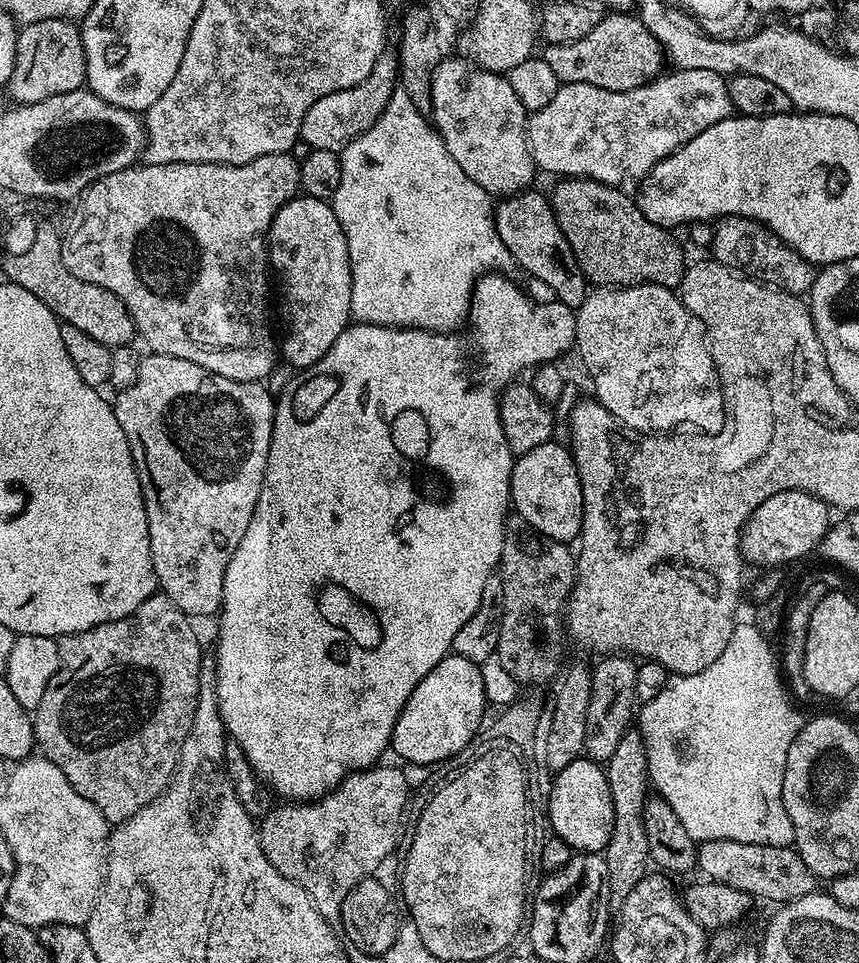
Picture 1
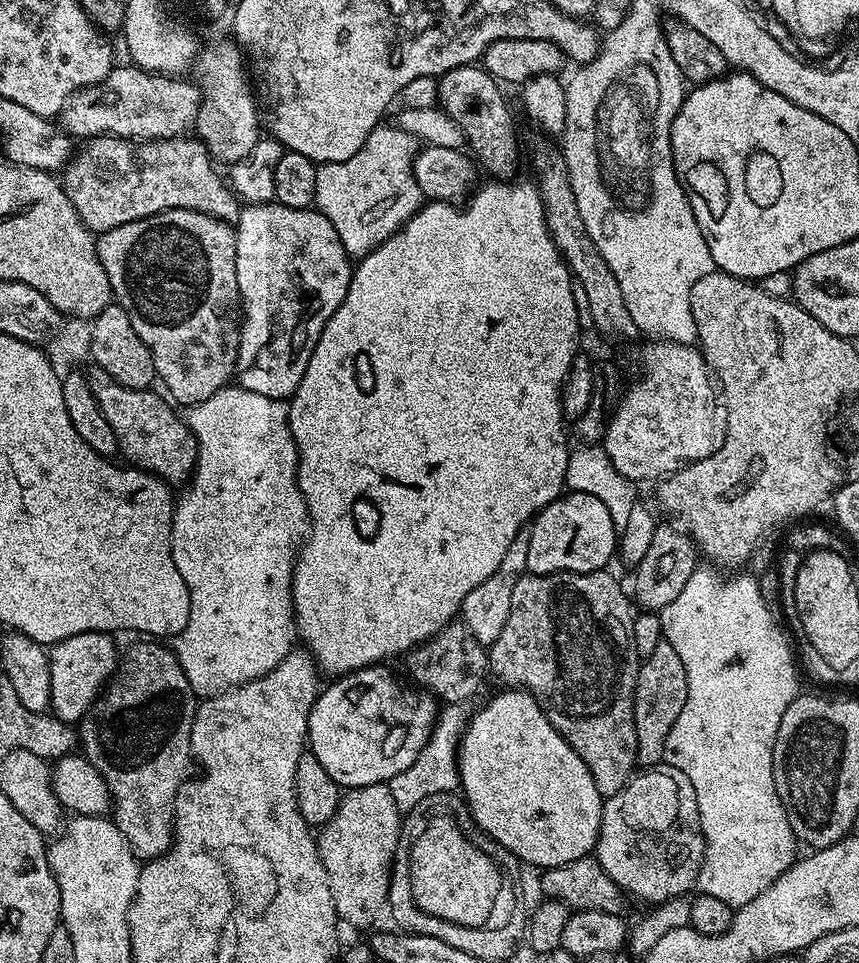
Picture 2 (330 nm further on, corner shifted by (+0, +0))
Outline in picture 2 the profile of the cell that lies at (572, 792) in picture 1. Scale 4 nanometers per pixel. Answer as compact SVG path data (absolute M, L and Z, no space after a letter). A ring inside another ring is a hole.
M523 690L500 691L504 692L498 693L489 704L482 705L480 709L477 707L473 711L468 727L460 740L458 757L459 791L461 793L464 792L464 800L468 803L468 808L472 811L472 816L476 819L477 826L490 839L497 840L506 851L513 852L518 859L525 860L528 864L533 864L534 867L540 868L539 870L566 866L578 858L589 855L595 849L596 839L600 833L605 797L598 794L598 786L594 782L586 762L582 762L582 758L578 758L578 754L574 754L574 750L566 742L566 738L562 738L562 734L558 734L558 730L554 730L554 726L548 721L546 714L540 709L534 697Z

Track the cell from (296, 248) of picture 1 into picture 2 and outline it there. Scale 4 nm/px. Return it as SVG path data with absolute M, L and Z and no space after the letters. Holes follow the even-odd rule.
M275 202L267 204L245 203L241 207L240 217L234 221L234 227L236 229L236 273L238 274L238 290L240 291L242 305L240 353L236 359L234 376L238 381L239 387L254 390L254 394L266 394L266 398L287 401L298 390L298 382L302 382L302 374L306 374L306 366L310 362L310 354L314 354L314 346L318 342L326 322L330 322L334 310L338 310L338 306L342 306L342 298L346 298L346 290L352 281L354 264L338 238L338 230L334 230L330 218L323 216L319 210L291 208Z

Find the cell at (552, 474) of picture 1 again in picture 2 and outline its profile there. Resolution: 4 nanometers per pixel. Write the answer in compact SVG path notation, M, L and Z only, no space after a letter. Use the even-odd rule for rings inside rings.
M565 491L532 517L527 533L526 566L533 576L551 572L598 572L607 569L618 552L614 518L610 518L610 510L606 510L602 498L594 498L594 494Z

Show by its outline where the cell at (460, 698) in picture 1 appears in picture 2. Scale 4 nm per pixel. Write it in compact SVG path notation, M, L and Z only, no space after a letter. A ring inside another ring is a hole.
M384 666L360 668L331 681L328 689L317 695L314 706L308 712L307 747L314 758L322 762L326 774L334 778L341 789L383 784L395 775L402 774L418 758L419 752L427 745L432 728L438 717L438 701L431 692L415 687L403 688L394 677L388 676Z

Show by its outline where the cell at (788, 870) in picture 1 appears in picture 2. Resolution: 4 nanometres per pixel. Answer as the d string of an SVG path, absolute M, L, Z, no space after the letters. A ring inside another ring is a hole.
M663 762L637 771L623 790L605 799L594 856L621 890L628 894L633 892L640 900L649 900L649 905L659 906L691 891L695 887L698 865L704 859L704 835L690 778L686 778L682 770Z

